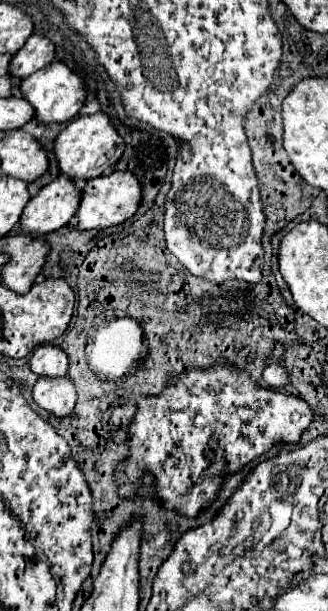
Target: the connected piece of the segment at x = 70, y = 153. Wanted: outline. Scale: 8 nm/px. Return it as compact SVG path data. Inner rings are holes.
M97 111L93 115L77 115L75 119L69 121L69 125L59 133L55 141L55 155L59 161L59 169L63 175L71 177L73 181L95 179L111 163L119 161L123 151L125 151L125 141L117 133L109 115L103 111Z

